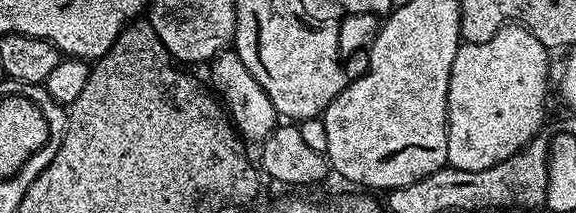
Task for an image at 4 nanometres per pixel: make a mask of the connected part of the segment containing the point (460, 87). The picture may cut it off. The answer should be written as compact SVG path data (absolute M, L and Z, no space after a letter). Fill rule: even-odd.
M507 23L499 28L490 38L490 42L462 46L456 55L456 64L450 70L450 86L448 87L448 164L454 168L492 168L502 160L508 160L512 153L519 152L521 147L528 143L529 139L536 135L538 129L545 123L544 99L548 96L548 90L544 87L544 55L546 49L542 42L534 38L521 24Z

